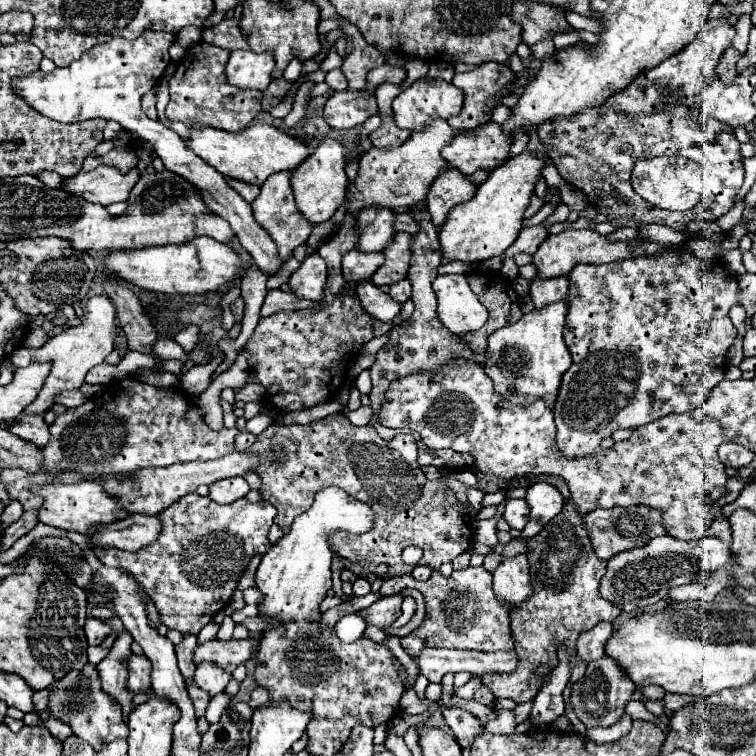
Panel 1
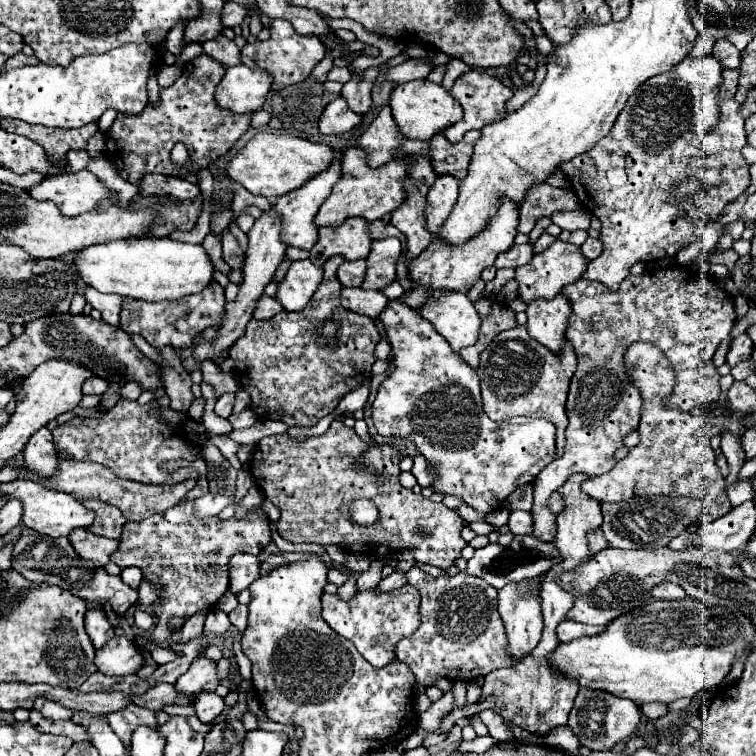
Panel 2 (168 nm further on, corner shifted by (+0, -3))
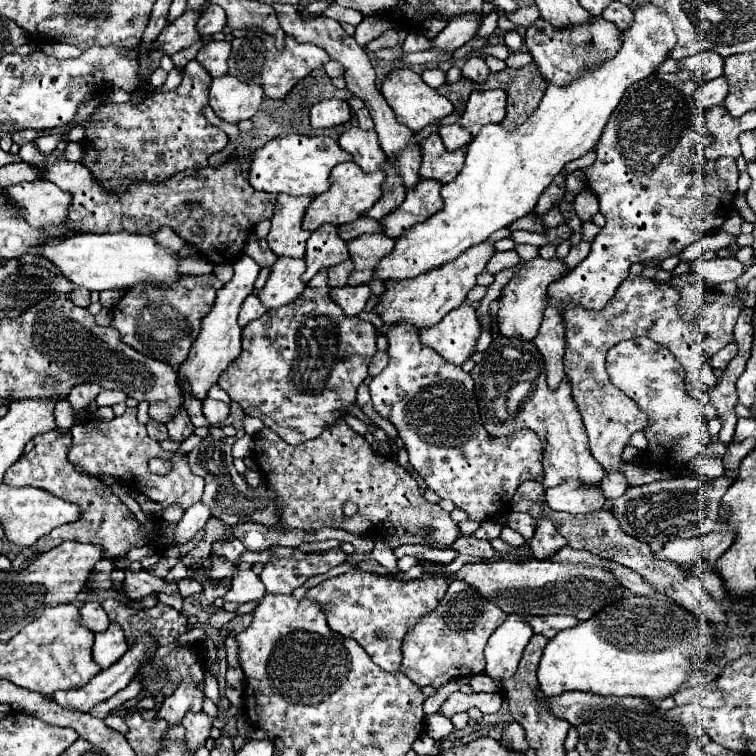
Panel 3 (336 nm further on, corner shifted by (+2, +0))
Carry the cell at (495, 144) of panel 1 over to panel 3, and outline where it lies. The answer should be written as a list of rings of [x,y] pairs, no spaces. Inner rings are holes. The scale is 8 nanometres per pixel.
[[[430,134],[430,138],[426,138],[426,142],[422,142],[420,176],[436,178],[442,184],[452,182],[464,166],[464,154],[466,154],[466,146],[450,152],[444,148],[438,134]]]

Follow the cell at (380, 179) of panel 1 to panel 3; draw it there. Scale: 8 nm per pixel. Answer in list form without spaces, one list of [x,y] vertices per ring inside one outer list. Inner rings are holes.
[[[342,162],[342,164],[338,164],[332,170],[330,182],[332,182],[330,184],[330,190],[326,190],[320,196],[314,196],[312,204],[308,206],[306,216],[304,216],[304,222],[302,222],[302,228],[304,230],[314,232],[316,228],[320,228],[326,222],[340,226],[340,224],[358,220],[380,198],[380,194],[382,194],[382,182],[384,182],[384,172],[382,170],[376,170],[376,172],[366,174],[366,172],[362,172],[362,168],[356,162]]]

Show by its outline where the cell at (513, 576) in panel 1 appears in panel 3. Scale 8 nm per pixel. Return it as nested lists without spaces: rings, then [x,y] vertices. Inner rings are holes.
[[[508,614],[506,622],[490,636],[486,644],[486,674],[492,678],[512,676],[532,634],[534,632],[524,616]]]

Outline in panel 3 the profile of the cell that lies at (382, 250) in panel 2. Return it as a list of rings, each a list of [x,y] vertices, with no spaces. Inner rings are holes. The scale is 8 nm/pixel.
[[[362,234],[348,242],[350,256],[354,260],[354,272],[348,278],[350,286],[368,284],[374,278],[378,262],[394,250],[394,238],[386,234]]]

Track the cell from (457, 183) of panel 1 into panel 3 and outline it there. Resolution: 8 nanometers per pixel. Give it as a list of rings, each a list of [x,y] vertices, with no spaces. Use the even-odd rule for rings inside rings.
[[[422,178],[416,190],[410,190],[410,194],[406,194],[402,206],[382,220],[386,236],[398,238],[412,226],[440,212],[440,208],[444,206],[444,198],[440,196],[440,190],[442,190],[442,182]]]

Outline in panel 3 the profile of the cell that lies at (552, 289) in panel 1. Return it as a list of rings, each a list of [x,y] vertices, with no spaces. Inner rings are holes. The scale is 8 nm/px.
[[[548,306],[544,310],[544,320],[540,324],[540,330],[536,338],[532,340],[546,362],[546,374],[548,374],[548,386],[558,386],[564,378],[564,324],[562,324],[562,312],[556,310],[556,306]]]

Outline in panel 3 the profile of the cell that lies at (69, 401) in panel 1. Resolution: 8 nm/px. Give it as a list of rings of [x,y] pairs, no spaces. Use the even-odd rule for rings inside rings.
[[[100,390],[98,400],[94,400],[98,406],[114,406],[118,402],[126,402],[126,394],[122,394],[120,390]]]

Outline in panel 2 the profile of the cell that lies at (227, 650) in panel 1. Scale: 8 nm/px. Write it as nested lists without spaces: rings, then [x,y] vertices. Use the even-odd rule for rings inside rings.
[[[206,657],[196,659],[190,669],[176,681],[176,693],[196,697],[204,691],[214,691],[218,685],[218,675],[216,675],[216,663],[212,663]]]

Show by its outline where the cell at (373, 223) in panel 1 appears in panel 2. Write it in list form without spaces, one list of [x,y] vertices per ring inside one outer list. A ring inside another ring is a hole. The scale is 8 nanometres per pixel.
[[[350,217],[338,227],[320,227],[318,241],[310,249],[310,261],[322,267],[330,257],[340,255],[346,261],[366,259],[370,249],[368,221],[360,217]]]

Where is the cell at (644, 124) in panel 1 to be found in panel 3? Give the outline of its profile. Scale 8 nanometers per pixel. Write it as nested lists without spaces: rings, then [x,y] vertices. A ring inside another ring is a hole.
[[[656,72],[652,74],[650,78],[644,78],[644,80],[638,80],[636,84],[632,84],[626,94],[622,96],[620,104],[616,106],[614,114],[610,116],[606,128],[604,128],[604,134],[602,138],[598,140],[596,144],[596,160],[594,164],[582,168],[584,176],[586,176],[586,182],[588,182],[588,188],[598,196],[600,200],[600,214],[606,218],[606,224],[604,228],[600,230],[600,234],[594,238],[592,242],[592,252],[588,254],[586,260],[582,260],[574,270],[570,270],[566,276],[562,276],[558,282],[550,284],[550,304],[556,306],[558,310],[564,310],[566,304],[574,302],[574,304],[582,304],[584,308],[588,310],[602,310],[606,306],[606,302],[614,296],[616,288],[626,280],[626,276],[630,274],[630,264],[634,262],[648,262],[648,260],[666,260],[674,254],[680,254],[686,246],[694,244],[696,240],[700,240],[702,236],[706,236],[706,232],[714,232],[718,230],[724,220],[728,218],[728,214],[732,212],[732,200],[738,192],[738,168],[736,168],[736,158],[718,158],[714,162],[708,162],[704,156],[704,151],[712,144],[712,135],[709,130],[706,130],[706,122],[704,122],[704,112],[700,106],[696,106],[694,102],[694,90],[698,90],[698,84],[694,82],[694,74],[690,72],[676,72],[676,74],[662,74],[662,72]]]

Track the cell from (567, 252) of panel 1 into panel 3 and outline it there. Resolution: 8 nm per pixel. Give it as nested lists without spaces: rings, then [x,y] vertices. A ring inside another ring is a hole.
[[[536,256],[520,266],[520,270],[514,274],[514,278],[504,286],[500,294],[500,310],[498,310],[498,328],[508,338],[526,338],[532,340],[538,334],[538,326],[542,322],[542,312],[548,306],[548,286],[562,278],[568,272],[562,258],[542,258]]]

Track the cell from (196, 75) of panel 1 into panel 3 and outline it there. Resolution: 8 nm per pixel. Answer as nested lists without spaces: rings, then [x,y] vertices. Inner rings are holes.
[[[190,60],[184,66],[182,84],[174,92],[152,94],[140,106],[132,106],[132,102],[98,106],[96,122],[86,128],[82,142],[84,166],[112,192],[122,192],[134,182],[162,182],[188,168],[206,168],[208,156],[228,144],[228,136],[202,114],[208,106],[210,82],[210,72],[198,60]]]

